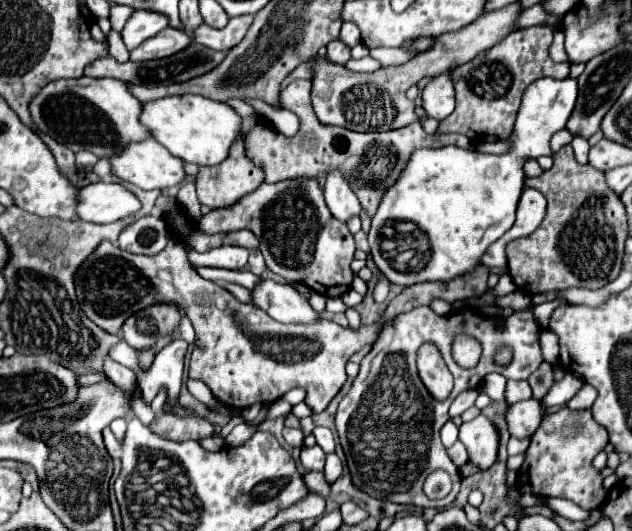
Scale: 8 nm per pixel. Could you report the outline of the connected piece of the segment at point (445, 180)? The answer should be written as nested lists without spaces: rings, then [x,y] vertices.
[[[574,78],[534,80],[524,92],[514,130],[508,138],[512,146],[504,154],[484,154],[478,150],[462,150],[458,146],[414,150],[404,172],[400,172],[400,178],[384,192],[368,232],[372,258],[382,274],[394,284],[412,286],[426,280],[452,280],[454,276],[474,270],[486,248],[512,228],[516,206],[524,190],[524,162],[542,154],[552,154],[550,138],[566,126],[576,104],[576,96],[578,82]]]

